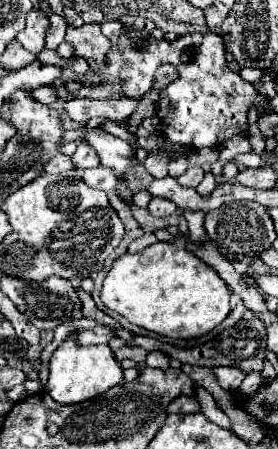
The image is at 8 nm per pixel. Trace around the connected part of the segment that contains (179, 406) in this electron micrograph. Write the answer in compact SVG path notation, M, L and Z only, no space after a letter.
M181 396L181 398L177 398L177 400L173 400L169 406L166 408L166 412L176 413L176 414L190 414L199 412L199 404L197 404L197 400L195 398L185 398L185 396Z

